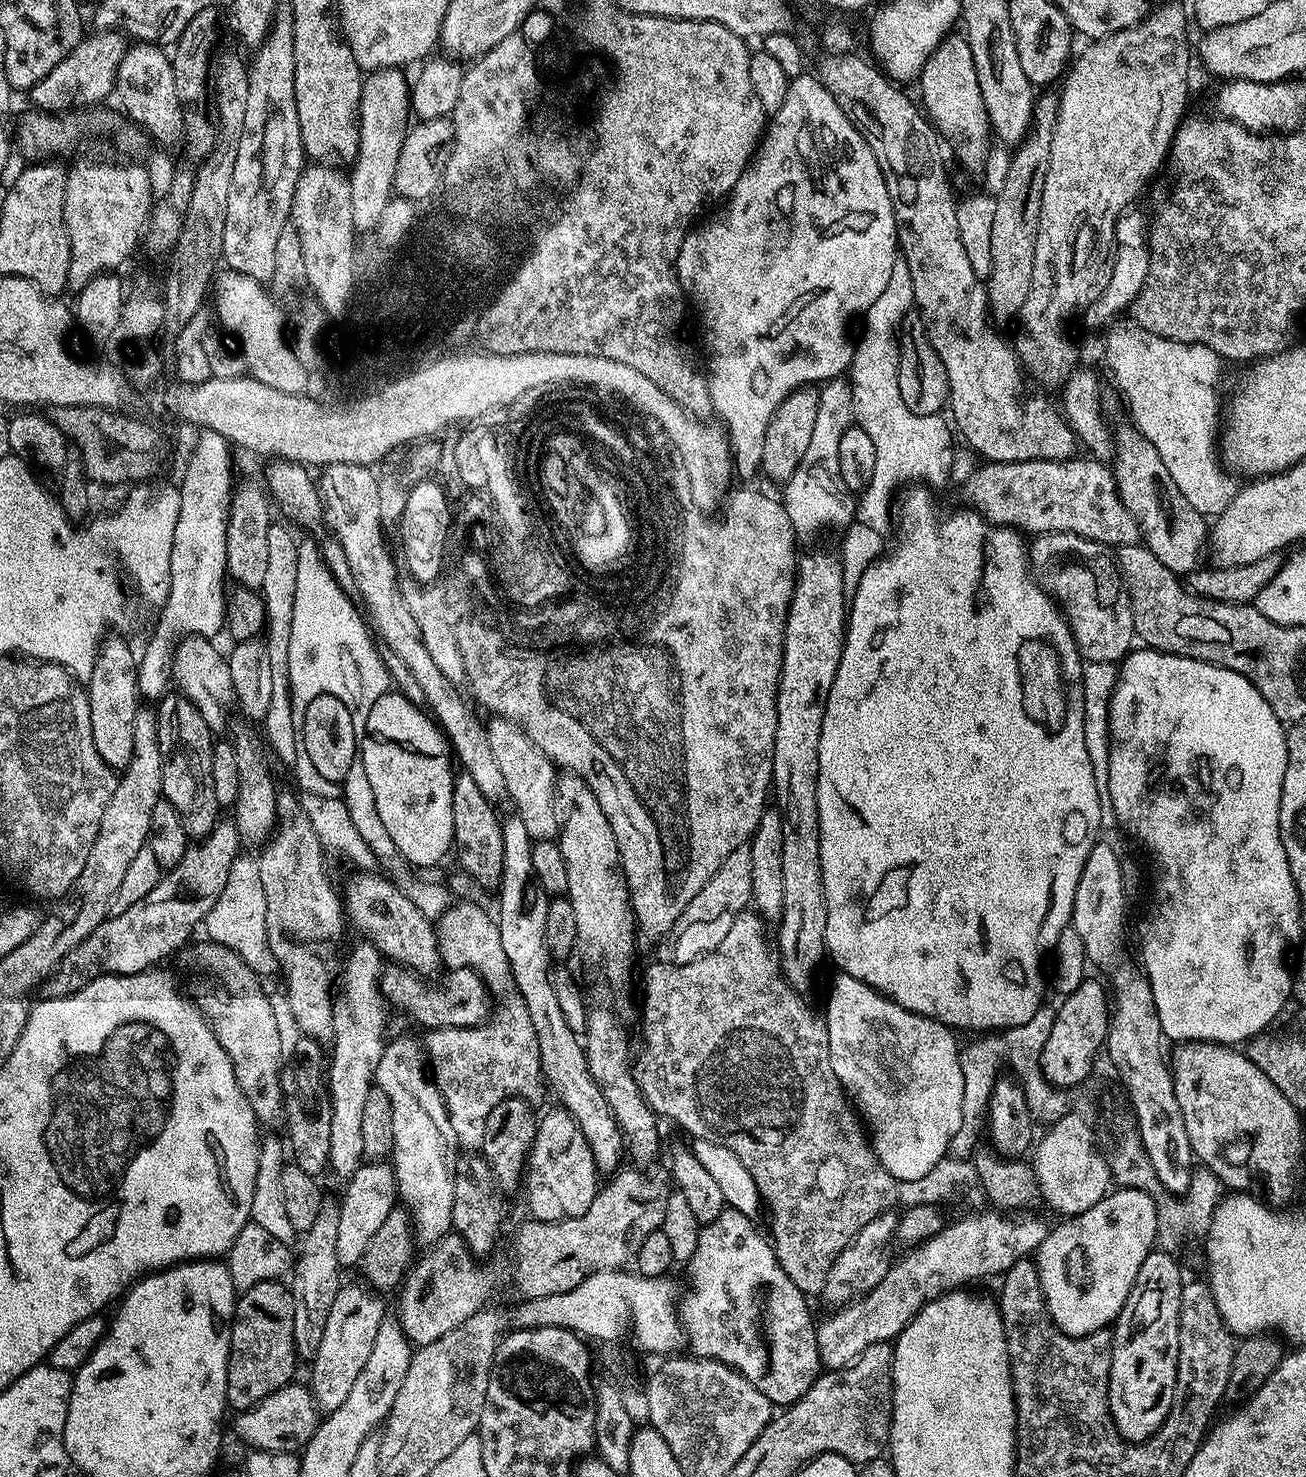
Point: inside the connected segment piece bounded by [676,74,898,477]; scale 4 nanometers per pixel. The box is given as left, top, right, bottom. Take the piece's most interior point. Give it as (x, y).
(808, 238)

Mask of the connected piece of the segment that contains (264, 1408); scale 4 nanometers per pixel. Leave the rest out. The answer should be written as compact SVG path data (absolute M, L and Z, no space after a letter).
M290 1382L274 1394L270 1394L248 1409L247 1412L239 1413L235 1418L236 1432L249 1445L249 1449L258 1452L291 1452L299 1453L312 1441L312 1435L320 1425L322 1413L316 1407L316 1399L312 1396L311 1387L304 1388L297 1382Z

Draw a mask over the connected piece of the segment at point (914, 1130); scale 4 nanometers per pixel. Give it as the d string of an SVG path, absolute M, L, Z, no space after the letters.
M836 974L828 988L828 1005L822 1019L828 1031L830 1066L834 1066L844 1095L862 1117L882 1166L897 1181L929 1173L939 1160L949 1155L950 1142L958 1134L958 1126L962 1126L962 1066L957 1033L942 1022L898 1006L866 986L866 982L843 974Z

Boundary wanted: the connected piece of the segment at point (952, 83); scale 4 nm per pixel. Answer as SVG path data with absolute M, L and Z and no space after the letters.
M963 34L945 36L942 43L934 50L934 54L930 54L926 66L920 72L919 84L918 100L932 127L947 139L948 136L952 139L958 163L965 164L972 172L978 171L988 160L990 129L968 37Z

